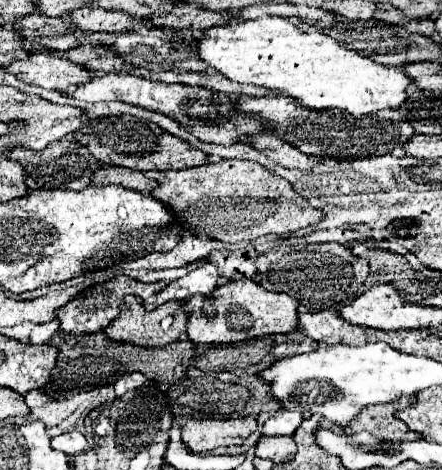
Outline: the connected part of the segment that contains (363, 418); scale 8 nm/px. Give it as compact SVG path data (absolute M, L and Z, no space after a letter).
M401 397L397 403L387 403L387 405L369 405L361 411L361 415L353 421L353 425L339 429L343 435L353 435L357 431L369 431L373 437L385 439L387 443L405 443L413 439L423 439L409 431L401 419L397 419L393 413L403 411L407 405L411 405L415 397Z

